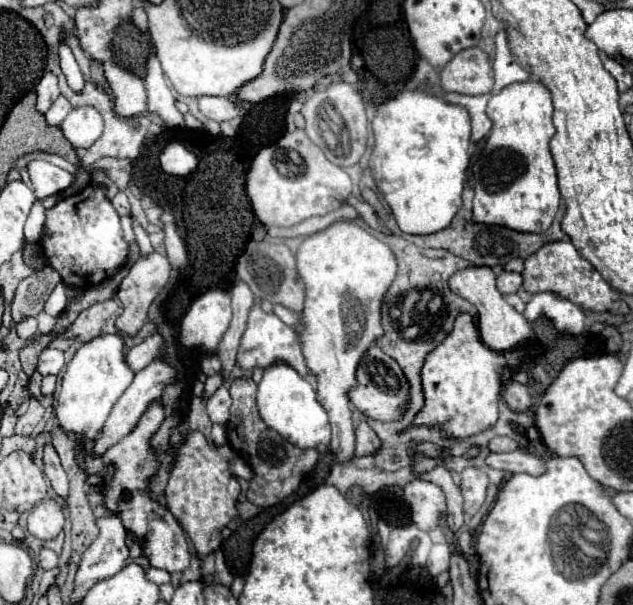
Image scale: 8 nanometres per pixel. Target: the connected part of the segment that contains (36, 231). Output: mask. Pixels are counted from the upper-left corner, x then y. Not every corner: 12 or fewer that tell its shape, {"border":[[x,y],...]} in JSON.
{"border":[[38,200],[26,220],[26,242],[44,234],[46,208]]}

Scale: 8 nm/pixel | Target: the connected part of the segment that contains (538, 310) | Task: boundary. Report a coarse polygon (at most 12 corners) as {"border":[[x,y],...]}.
{"border":[[554,292],[532,294],[524,316],[560,336],[586,330],[586,310]]}

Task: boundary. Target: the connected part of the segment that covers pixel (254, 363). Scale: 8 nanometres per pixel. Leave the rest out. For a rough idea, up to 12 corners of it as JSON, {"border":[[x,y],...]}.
{"border":[[254,304],[240,338],[236,366],[304,366],[296,332]]}

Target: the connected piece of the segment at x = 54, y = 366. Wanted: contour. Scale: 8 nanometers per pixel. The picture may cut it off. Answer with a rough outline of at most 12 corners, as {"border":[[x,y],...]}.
{"border":[[44,348],[38,360],[42,376],[64,368],[64,352]]}

